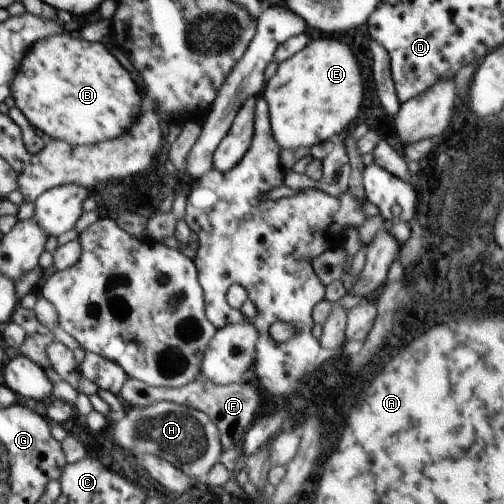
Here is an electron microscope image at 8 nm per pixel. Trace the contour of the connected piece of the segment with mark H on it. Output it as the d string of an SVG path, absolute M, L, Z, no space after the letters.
M160 401L147 407L133 406L121 421L108 422L106 431L112 430L113 440L122 448L132 450L139 457L150 453L169 462L198 482L198 476L208 474L219 461L222 449L222 432L207 414L182 406L179 403Z

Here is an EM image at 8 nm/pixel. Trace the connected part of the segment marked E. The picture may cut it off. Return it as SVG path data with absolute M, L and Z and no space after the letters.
M310 40L306 47L290 58L279 63L276 74L266 81L262 96L267 99L269 117L275 139L284 149L296 150L300 146L318 145L334 134L344 132L354 118L358 116L362 96L364 96L364 80L360 74L358 60L352 50L338 40Z

